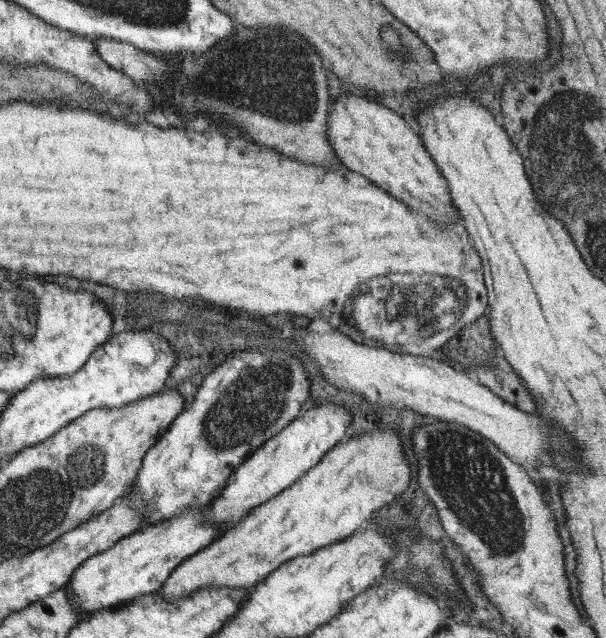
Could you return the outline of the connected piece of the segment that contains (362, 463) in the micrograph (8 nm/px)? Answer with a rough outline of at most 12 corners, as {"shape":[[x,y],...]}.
{"shape":[[396,430],[344,439],[161,585],[251,589],[406,489]]}

